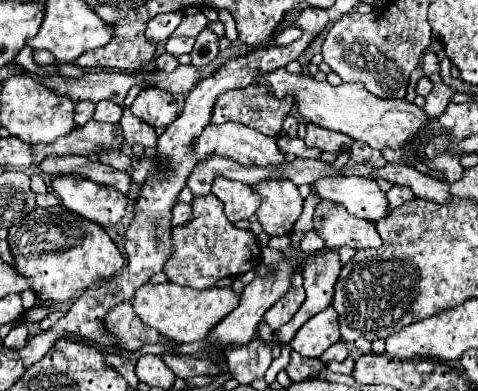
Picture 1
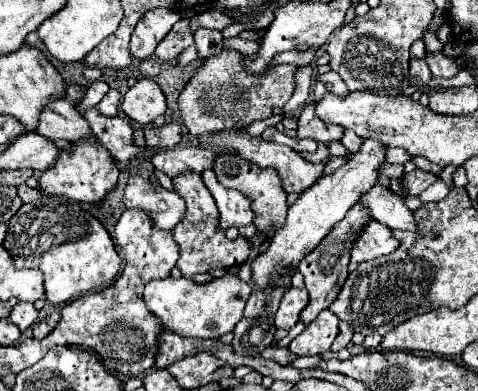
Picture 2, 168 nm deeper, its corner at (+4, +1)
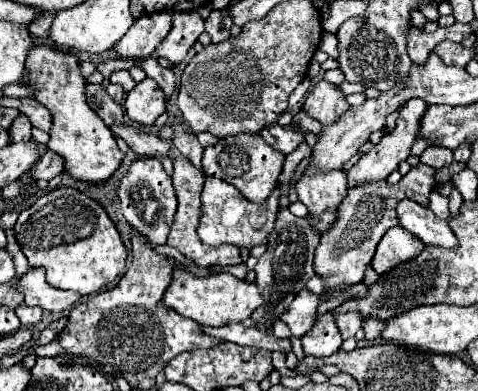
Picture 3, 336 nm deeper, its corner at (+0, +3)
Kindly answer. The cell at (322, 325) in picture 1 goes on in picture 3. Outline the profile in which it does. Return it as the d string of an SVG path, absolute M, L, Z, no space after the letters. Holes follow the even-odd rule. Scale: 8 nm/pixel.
M325 313L321 317L317 317L313 329L301 337L303 349L307 355L315 355L315 357L329 357L333 353L337 353L341 349L341 333L335 325L335 317L333 313Z

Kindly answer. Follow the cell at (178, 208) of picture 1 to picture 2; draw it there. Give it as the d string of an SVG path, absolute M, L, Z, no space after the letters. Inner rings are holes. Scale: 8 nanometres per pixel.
M131 177L125 187L125 207L149 211L159 229L173 229L185 215L185 203L175 191L153 189L147 179Z

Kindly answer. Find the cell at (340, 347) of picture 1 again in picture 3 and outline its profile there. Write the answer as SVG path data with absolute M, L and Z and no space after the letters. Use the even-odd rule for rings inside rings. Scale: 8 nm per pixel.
M349 311L349 313L337 313L335 321L337 321L337 329L341 331L343 339L353 337L361 329L361 323L363 323L361 321L361 313L353 313L353 311Z

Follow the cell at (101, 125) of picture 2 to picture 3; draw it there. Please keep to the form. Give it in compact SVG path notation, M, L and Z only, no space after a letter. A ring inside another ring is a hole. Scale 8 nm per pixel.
M87 85L87 103L89 107L105 121L105 125L113 125L113 123L123 123L123 109L121 105L117 105L107 91L103 89L103 85Z

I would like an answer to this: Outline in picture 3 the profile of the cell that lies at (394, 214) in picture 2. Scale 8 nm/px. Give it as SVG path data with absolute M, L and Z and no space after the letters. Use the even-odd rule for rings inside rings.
M401 201L397 205L397 217L405 231L419 237L425 245L437 245L453 249L459 245L455 233L451 231L449 223L435 217L431 209L417 205L415 201Z

